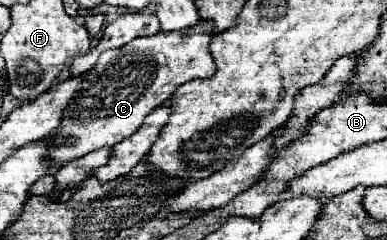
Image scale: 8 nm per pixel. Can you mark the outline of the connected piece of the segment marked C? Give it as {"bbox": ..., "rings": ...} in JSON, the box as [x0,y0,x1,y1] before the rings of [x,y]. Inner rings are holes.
{"bbox":[50,23,216,169],"rings":[[[198,23],[190,31],[158,31],[150,37],[138,37],[126,47],[102,53],[96,65],[84,73],[80,89],[62,113],[62,123],[50,141],[50,169],[60,169],[94,149],[120,143],[138,131],[144,117],[170,99],[182,83],[214,75],[216,65],[208,53],[212,29],[212,23]]]}

